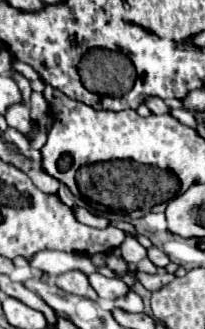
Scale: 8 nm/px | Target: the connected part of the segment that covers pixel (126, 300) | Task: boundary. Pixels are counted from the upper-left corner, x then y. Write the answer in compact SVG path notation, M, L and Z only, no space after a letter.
M129 291L129 295L115 301L115 307L123 309L127 313L141 313L143 311L143 301L135 291Z

